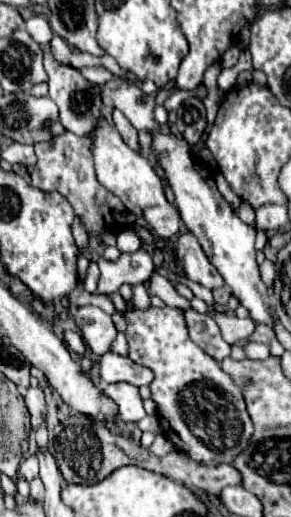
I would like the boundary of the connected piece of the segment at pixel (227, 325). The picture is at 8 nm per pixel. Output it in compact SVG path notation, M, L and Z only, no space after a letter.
M215 316L215 322L219 324L221 336L227 344L235 344L241 338L249 338L251 330L255 330L255 322L251 318L229 318L229 316Z

